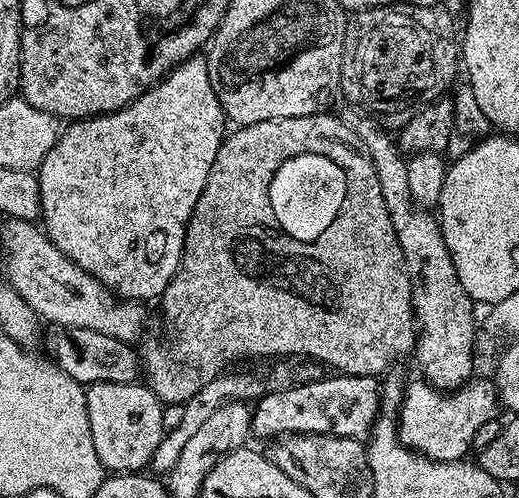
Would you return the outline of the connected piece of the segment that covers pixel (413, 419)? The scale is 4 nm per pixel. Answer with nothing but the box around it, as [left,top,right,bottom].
[399,379,500,461]

